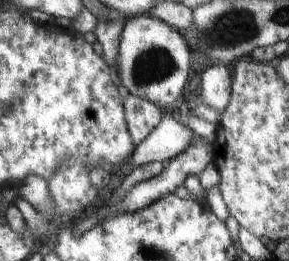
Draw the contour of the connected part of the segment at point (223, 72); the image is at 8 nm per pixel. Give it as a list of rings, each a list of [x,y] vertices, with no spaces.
[[[208,63],[202,73],[200,97],[206,106],[220,114],[231,98],[231,69],[218,63]]]

